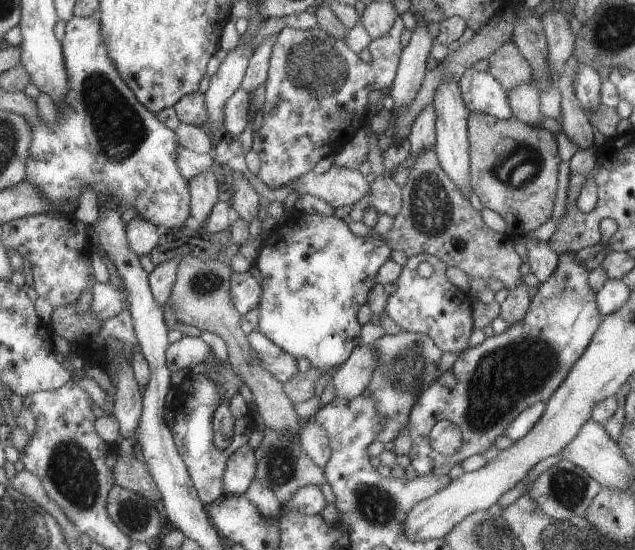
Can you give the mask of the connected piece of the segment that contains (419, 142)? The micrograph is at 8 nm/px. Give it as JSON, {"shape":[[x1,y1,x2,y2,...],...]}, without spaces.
{"shape":[[425,106,416,116,405,138,409,142,409,159,419,152,430,151,435,143,435,114,433,106]]}

